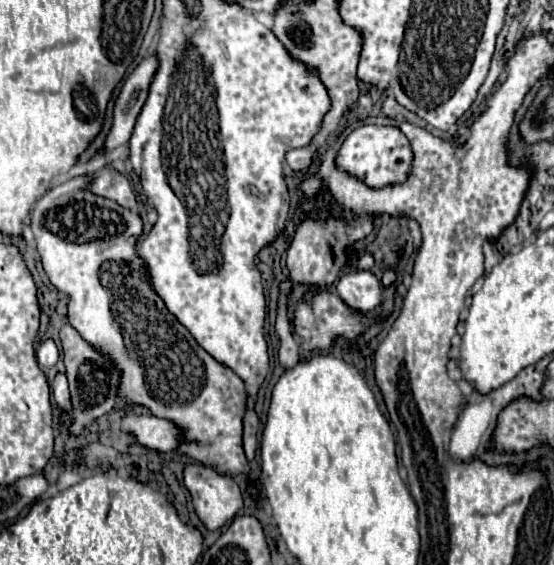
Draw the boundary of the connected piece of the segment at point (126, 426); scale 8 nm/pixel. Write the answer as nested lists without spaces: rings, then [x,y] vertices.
[[[128,413],[122,417],[122,431],[134,435],[140,445],[172,453],[180,443],[180,431],[174,423],[166,419],[158,419],[154,415],[134,415]]]

